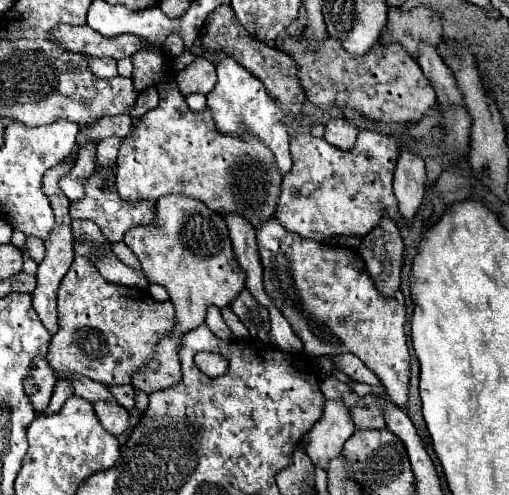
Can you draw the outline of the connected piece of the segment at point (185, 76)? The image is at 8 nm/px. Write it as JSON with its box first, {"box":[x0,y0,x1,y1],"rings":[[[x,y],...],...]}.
{"box":[177,58,217,96],"rings":[[[197,58],[193,64],[189,64],[185,70],[177,74],[177,86],[187,96],[191,92],[209,94],[217,82],[215,66],[207,58]]]}

